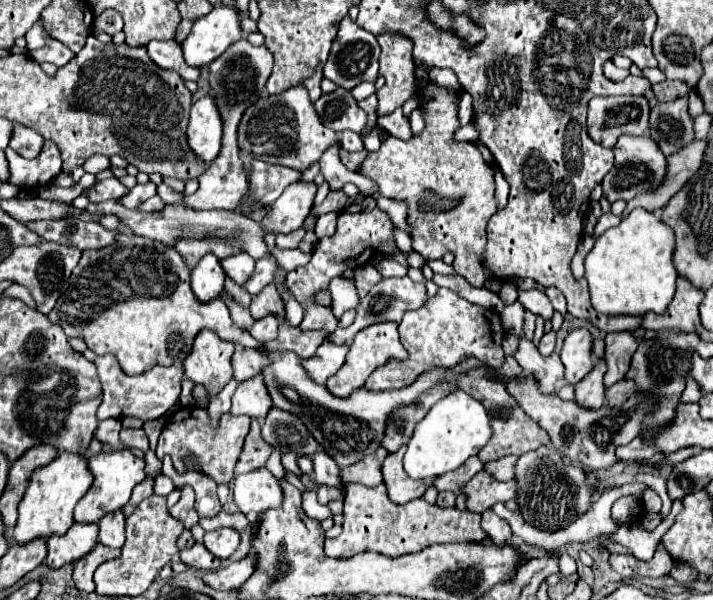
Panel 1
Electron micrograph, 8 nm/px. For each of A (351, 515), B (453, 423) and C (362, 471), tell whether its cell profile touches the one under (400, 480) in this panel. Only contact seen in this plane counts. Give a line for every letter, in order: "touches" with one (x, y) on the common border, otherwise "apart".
A: touches (394, 501)
B: touches (408, 473)
C: touches (381, 468)

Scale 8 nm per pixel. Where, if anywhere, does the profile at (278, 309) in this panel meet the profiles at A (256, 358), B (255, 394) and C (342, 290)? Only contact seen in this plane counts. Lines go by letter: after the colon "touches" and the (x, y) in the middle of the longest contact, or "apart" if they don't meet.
A: apart
B: apart
C: apart

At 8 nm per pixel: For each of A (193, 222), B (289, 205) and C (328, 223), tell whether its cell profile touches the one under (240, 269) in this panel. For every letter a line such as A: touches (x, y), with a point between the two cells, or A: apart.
A: touches (249, 254)
B: apart
C: apart

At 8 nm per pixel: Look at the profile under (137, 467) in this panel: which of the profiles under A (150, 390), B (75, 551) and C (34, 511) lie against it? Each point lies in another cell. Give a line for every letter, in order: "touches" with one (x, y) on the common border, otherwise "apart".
A: apart
B: touches (85, 522)
C: touches (86, 491)

